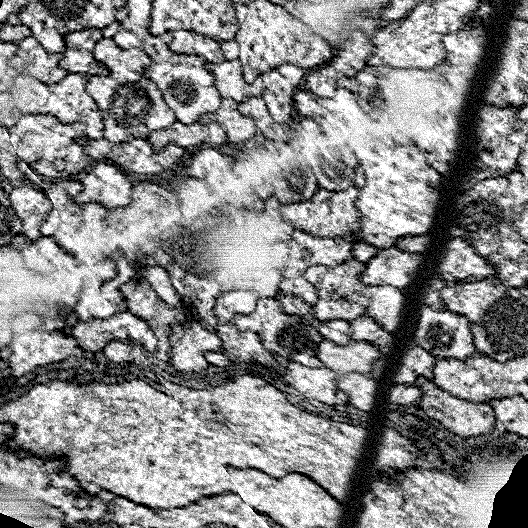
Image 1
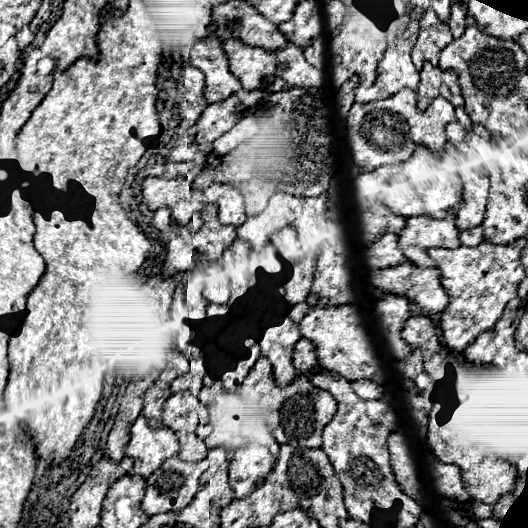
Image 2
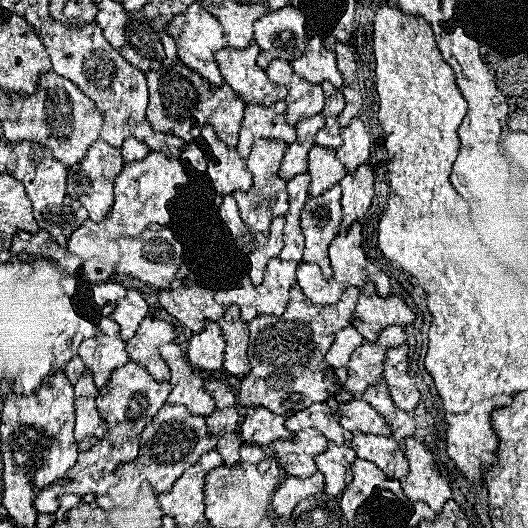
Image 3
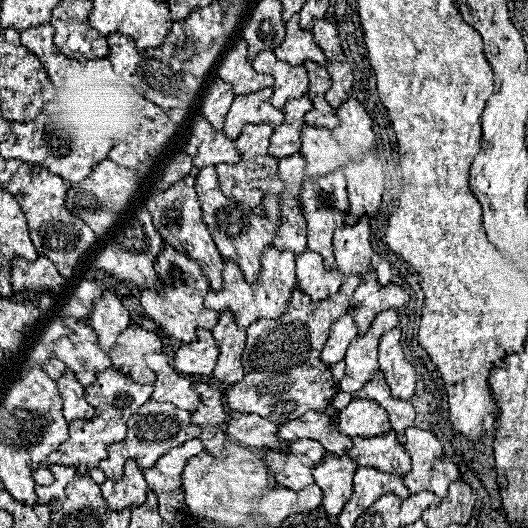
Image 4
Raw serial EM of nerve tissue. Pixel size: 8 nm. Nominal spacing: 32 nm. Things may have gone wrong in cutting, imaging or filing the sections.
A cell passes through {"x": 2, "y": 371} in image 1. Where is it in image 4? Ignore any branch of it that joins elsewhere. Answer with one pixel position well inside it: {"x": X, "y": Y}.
{"x": 458, "y": 507}

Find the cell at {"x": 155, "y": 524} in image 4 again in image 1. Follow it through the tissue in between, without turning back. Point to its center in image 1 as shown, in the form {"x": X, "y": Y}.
{"x": 30, "y": 60}

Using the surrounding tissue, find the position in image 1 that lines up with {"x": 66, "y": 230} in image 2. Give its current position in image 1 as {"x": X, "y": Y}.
{"x": 247, "y": 440}

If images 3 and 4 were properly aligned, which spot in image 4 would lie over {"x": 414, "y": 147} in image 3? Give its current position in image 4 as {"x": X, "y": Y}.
{"x": 429, "y": 137}

